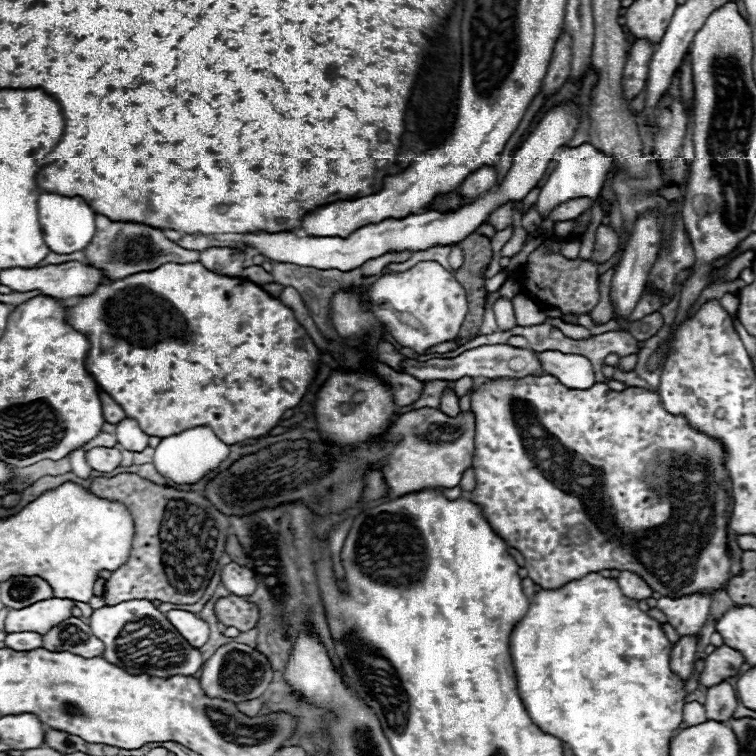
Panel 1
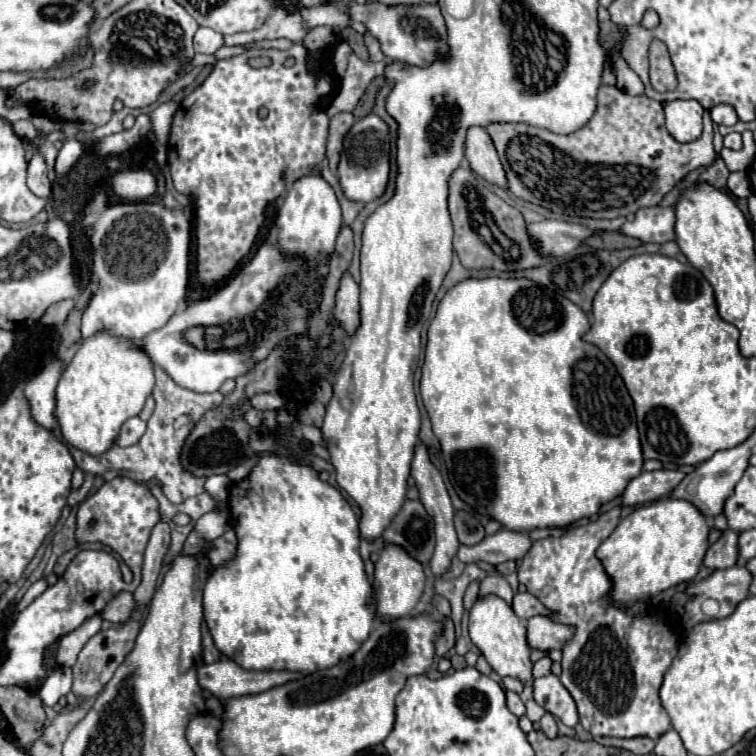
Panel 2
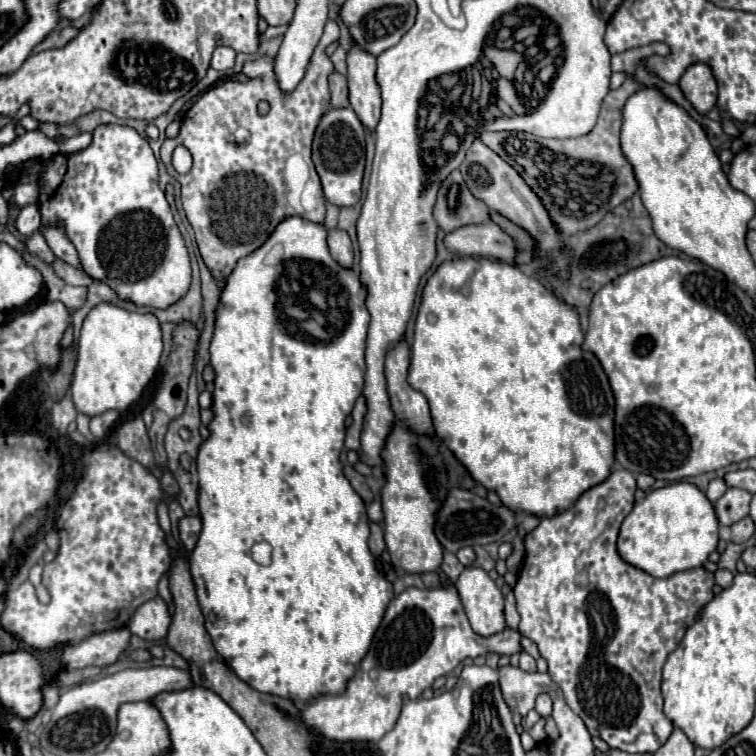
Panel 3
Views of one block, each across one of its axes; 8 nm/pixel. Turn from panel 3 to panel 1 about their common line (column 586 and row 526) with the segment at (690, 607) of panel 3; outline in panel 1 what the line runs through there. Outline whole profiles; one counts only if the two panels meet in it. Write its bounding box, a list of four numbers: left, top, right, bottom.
[466,374,732,598]

